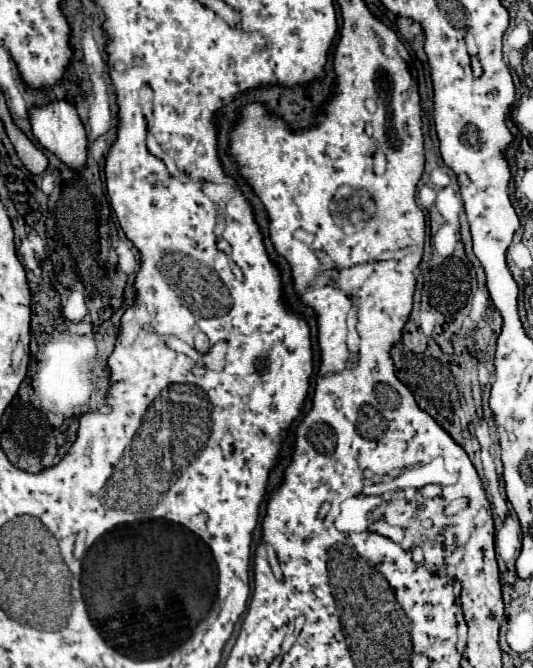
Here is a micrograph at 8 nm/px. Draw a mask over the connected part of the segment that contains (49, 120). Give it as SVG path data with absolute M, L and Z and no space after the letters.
M57 100L57 102L47 102L43 106L35 106L29 114L29 122L31 122L31 130L33 136L39 140L41 146L45 146L49 152L53 152L61 162L65 162L69 168L83 168L85 160L87 160L87 136L85 136L85 128L77 116L77 110L65 102L65 100Z

